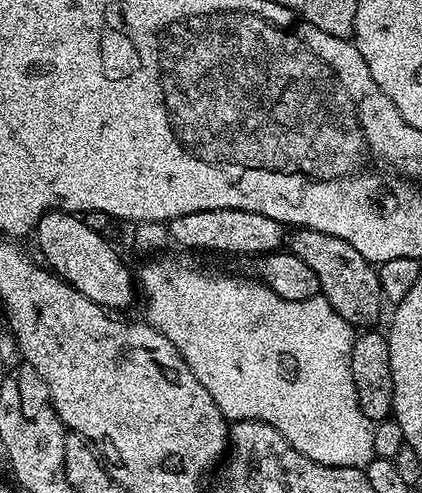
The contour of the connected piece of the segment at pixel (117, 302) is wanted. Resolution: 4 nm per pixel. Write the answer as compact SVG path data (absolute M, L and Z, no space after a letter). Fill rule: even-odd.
M47 212L36 224L34 237L40 252L44 255L43 263L51 271L55 272L62 280L67 280L73 288L77 288L86 298L90 298L95 304L105 310L112 308L124 308L132 300L132 288L134 292L134 272L124 265L124 260L119 251L108 243L101 233L90 230L86 222L79 215L71 212Z

